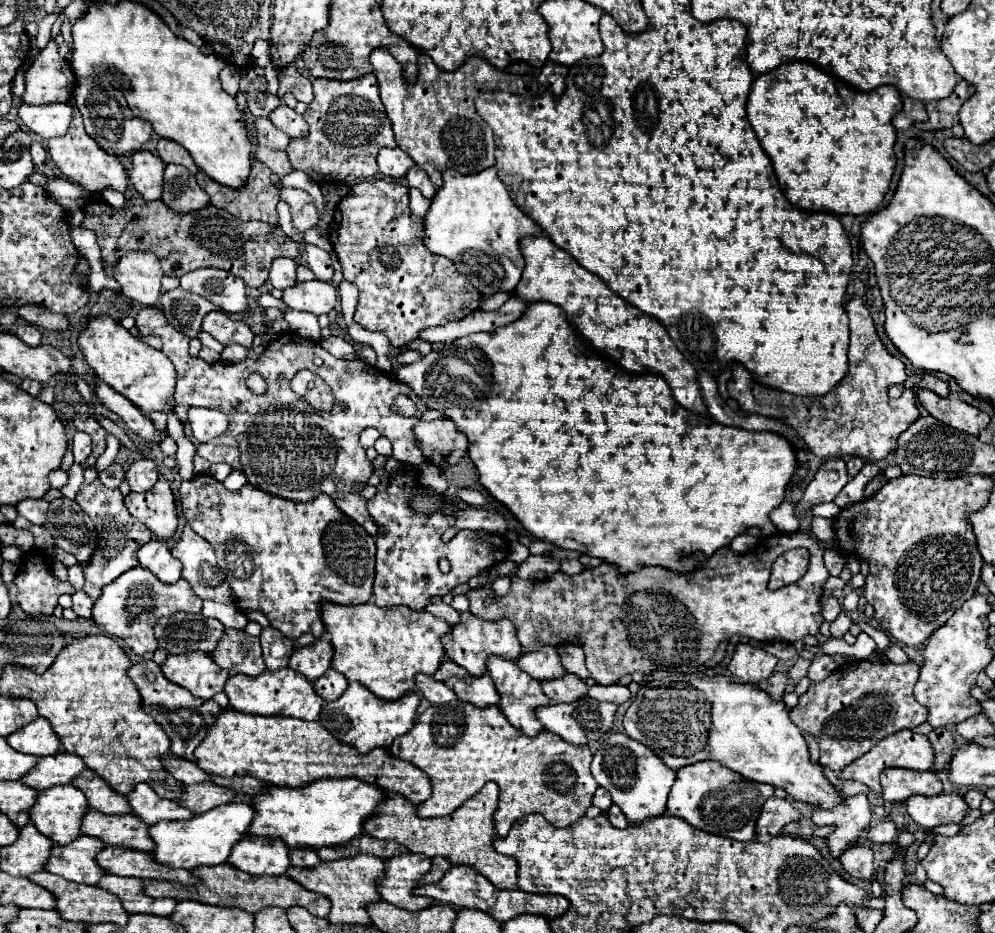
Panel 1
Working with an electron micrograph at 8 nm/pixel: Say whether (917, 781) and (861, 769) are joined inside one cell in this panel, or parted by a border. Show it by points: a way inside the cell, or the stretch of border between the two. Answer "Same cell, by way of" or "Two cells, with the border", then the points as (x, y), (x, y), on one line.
Two cells, with the border (881, 796), (882, 785), (880, 776), (882, 775), (882, 772), (884, 772), (884, 770), (887, 770), (888, 768), (903, 768), (917, 771), (932, 770)

